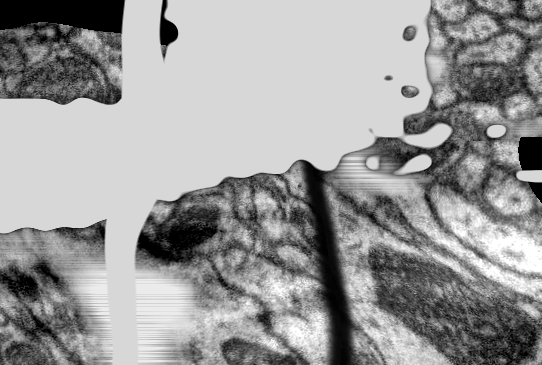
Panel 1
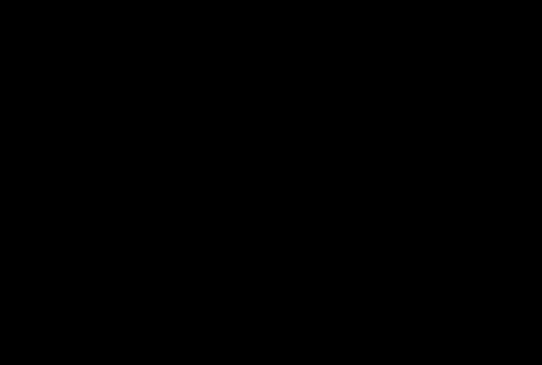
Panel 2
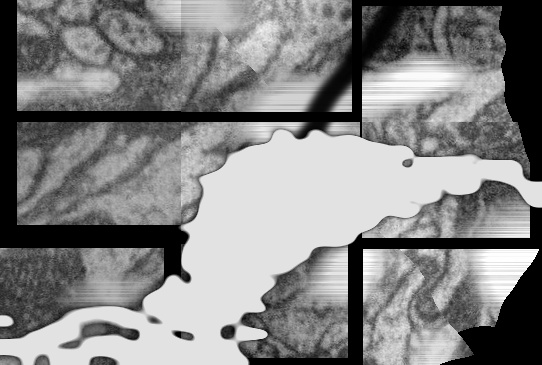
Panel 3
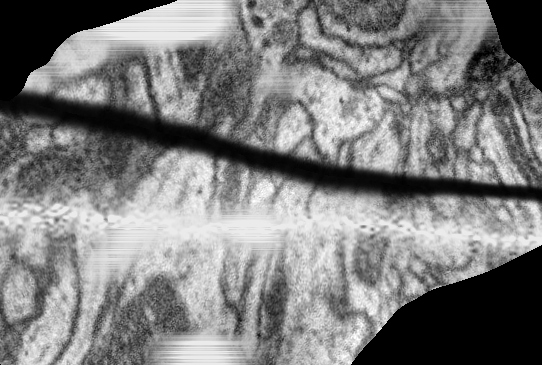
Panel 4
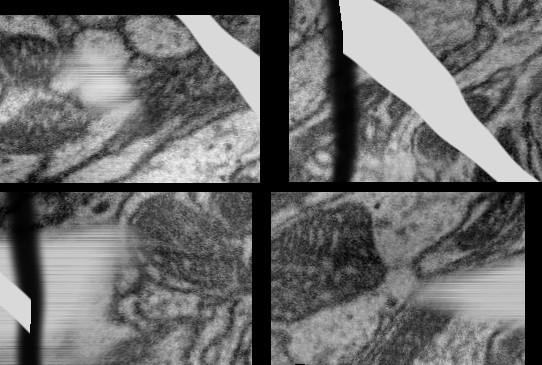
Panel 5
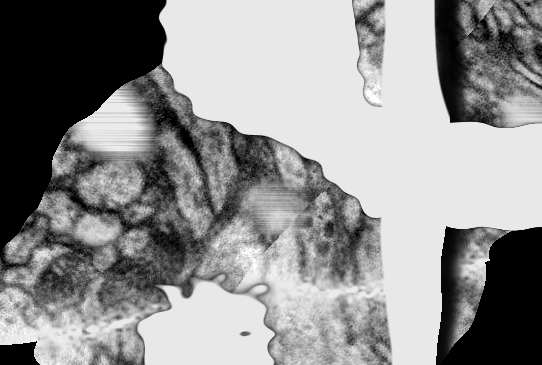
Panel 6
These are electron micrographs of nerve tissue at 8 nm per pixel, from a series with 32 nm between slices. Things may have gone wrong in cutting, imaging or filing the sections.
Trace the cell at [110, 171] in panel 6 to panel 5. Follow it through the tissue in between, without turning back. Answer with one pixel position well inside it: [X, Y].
[167, 40]

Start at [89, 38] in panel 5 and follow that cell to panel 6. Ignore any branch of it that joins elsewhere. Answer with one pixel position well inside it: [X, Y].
[96, 229]

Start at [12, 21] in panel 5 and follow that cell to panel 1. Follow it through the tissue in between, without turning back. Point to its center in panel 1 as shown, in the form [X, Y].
[487, 72]

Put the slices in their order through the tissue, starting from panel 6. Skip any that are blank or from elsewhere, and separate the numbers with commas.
6, 4, 1, 3, 5

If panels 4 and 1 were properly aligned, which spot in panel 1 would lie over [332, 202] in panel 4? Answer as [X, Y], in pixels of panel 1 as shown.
[237, 321]

